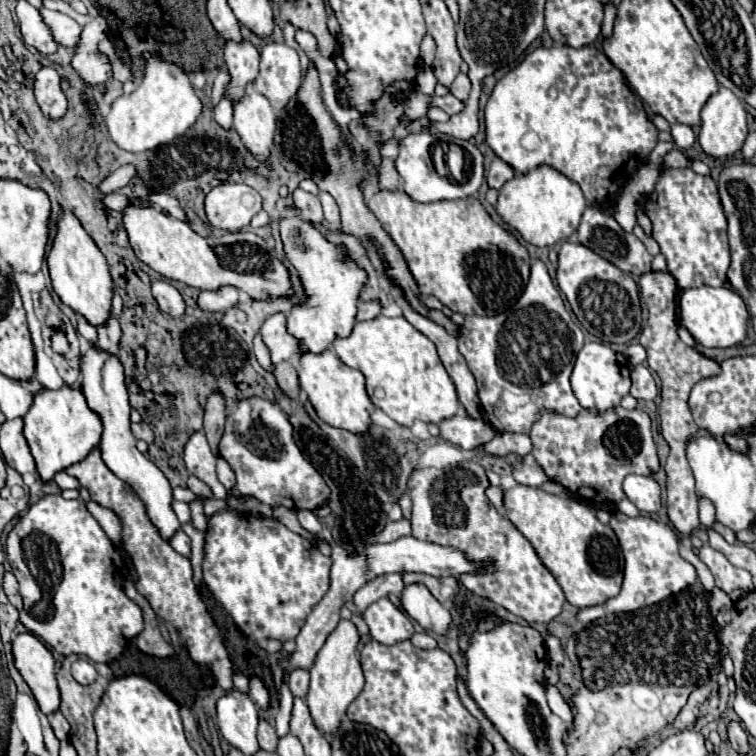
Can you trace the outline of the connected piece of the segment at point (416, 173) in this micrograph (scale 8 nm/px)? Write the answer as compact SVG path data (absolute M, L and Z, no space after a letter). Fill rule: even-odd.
M419 132L419 134L409 134L407 138L401 140L401 152L399 152L399 158L395 162L397 166L397 172L401 174L403 178L403 192L413 198L415 202L437 202L437 200L457 200L457 198L467 198L467 196L473 196L479 186L484 182L484 157L477 148L477 146L467 140L454 139L447 135L431 136L427 132ZM441 140L447 142L454 142L465 151L471 154L471 166L469 170L463 172L463 178L457 180L451 176L449 168L445 170L439 170L435 164L433 164L433 144L439 144Z

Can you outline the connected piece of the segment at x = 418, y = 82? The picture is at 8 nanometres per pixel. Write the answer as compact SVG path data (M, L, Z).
M424 66L415 79L414 85L417 92L434 95L434 89L437 85L437 79L434 75L433 69L431 67Z

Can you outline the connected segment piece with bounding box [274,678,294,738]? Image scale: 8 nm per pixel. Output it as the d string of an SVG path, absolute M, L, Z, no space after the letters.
M285 678L285 684L281 686L281 692L283 694L281 694L279 700L279 707L274 711L276 733L279 738L289 733L289 723L293 709L294 696L289 692L289 688L287 688L287 678Z

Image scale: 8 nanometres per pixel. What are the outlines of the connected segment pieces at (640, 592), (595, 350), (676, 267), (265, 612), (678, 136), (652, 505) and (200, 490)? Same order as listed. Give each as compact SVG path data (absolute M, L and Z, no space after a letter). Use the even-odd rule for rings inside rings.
M619 510L611 514L609 524L619 538L619 546L621 546L621 552L625 558L625 578L623 578L621 592L615 598L607 600L607 604L605 604L605 608L609 612L613 612L613 614L635 612L639 608L661 602L661 600L669 598L671 594L677 594L697 582L695 568L679 556L677 534L667 524L655 522L649 516L629 518Z
M600 341L587 342L577 354L575 368L571 374L571 386L583 408L609 410L621 402L621 398L629 392L629 364L623 354L613 352L609 345Z
M691 168L665 170L647 200L645 214L653 222L653 240L659 244L667 260L667 270L679 288L725 284L725 272L729 268L727 218L711 176L699 176Z
M231 512L213 514L209 518L209 530L205 532L205 556L203 556L203 582L213 596L231 614L235 624L253 640L277 638L281 642L295 638L307 620L307 614L323 600L329 590L329 566L331 558L323 556L309 540L291 532L275 518L243 514L235 518Z
M673 124L671 134L673 134L673 140L675 140L677 148L681 148L681 150L687 150L695 142L693 130L689 126L685 126L685 124Z
M631 474L623 482L623 490L625 490L627 498L641 512L647 512L647 514L659 512L659 508L661 508L661 490L659 490L659 484L653 478Z
M189 476L189 480L187 480L187 488L189 488L191 492L195 492L197 496L209 498L209 486L207 486L203 480L199 480L197 476Z

